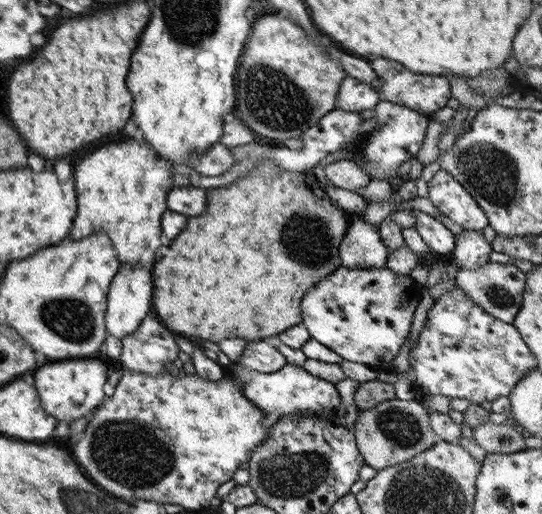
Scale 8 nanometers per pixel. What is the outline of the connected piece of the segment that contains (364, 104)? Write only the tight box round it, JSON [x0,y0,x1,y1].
[335,76,380,113]

